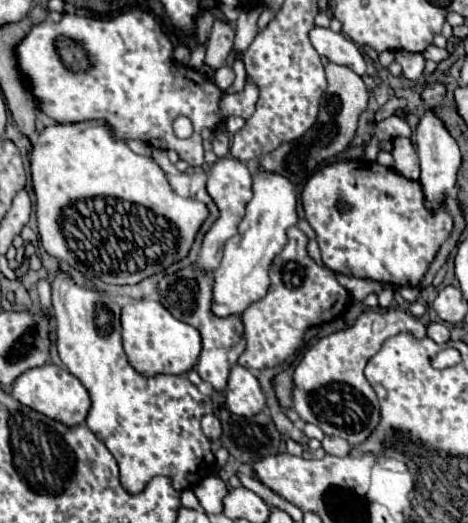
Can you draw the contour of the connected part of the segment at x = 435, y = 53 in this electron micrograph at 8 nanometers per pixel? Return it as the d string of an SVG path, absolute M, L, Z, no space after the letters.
M431 45L431 47L427 47L427 49L423 51L423 57L439 63L439 61L443 61L443 59L447 59L447 57L449 57L449 51L447 51L447 49L439 49L439 47Z

